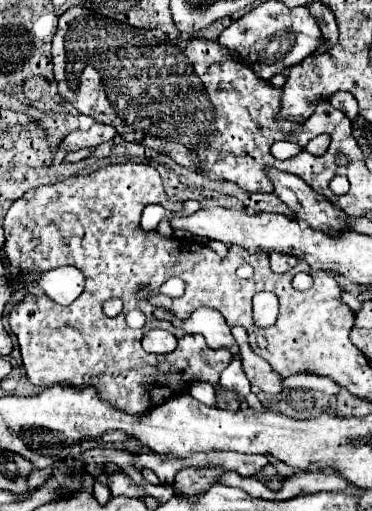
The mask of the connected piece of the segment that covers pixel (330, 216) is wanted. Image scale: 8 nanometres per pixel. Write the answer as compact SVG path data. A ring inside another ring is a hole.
M263 167L263 171L273 183L273 193L295 213L299 221L315 229L325 229L329 233L347 229L345 213L331 201L327 201L323 195L315 193L297 175L283 173L271 167Z

